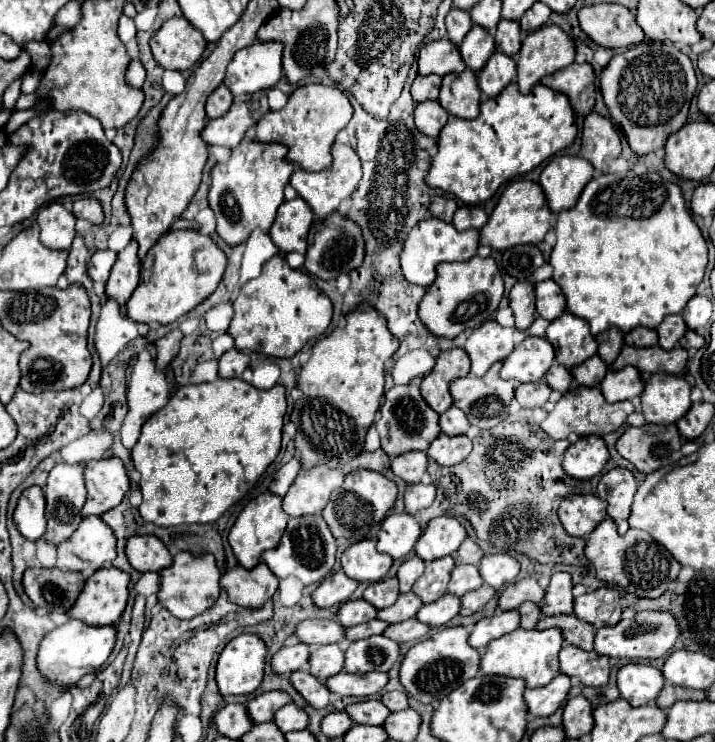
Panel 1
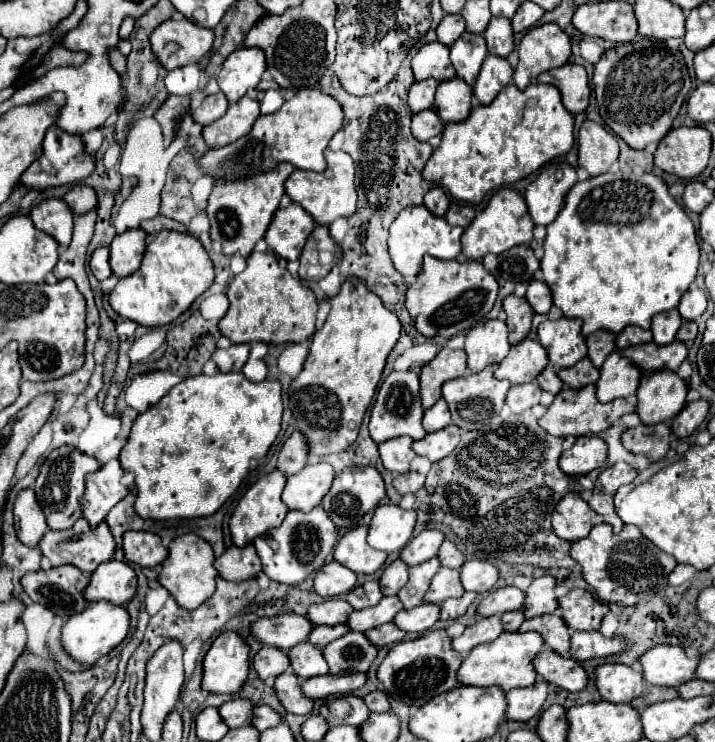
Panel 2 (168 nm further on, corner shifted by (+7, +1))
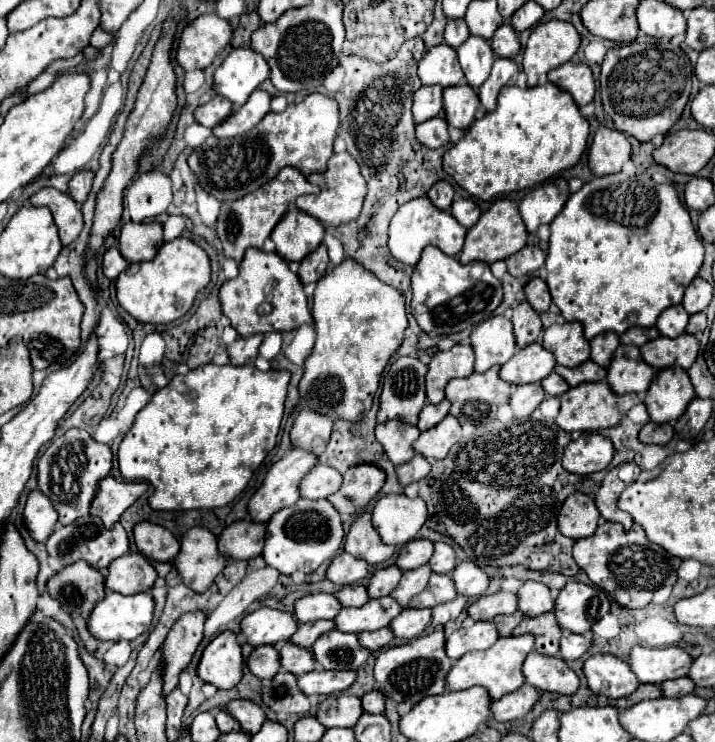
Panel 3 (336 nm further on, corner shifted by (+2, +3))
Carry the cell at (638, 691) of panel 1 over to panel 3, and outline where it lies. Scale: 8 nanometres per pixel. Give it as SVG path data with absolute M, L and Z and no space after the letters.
M593 654L585 660L583 672L593 694L605 698L623 698L637 690L639 680L627 662L611 654Z

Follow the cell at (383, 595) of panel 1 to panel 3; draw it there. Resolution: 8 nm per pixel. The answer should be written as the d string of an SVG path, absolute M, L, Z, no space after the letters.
M363 584L341 586L337 592L333 592L333 596L341 602L341 606L363 606L369 600L367 588Z

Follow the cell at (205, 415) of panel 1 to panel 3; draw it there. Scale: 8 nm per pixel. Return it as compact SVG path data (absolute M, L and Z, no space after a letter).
M203 364L195 370L189 370L187 374L175 374L171 378L171 382L165 388L157 390L153 394L151 402L137 412L137 416L131 424L131 430L125 434L125 438L119 444L117 460L119 460L119 472L121 472L123 480L149 482L155 488L153 496L149 496L149 506L153 510L213 510L213 508L221 508L221 506L229 504L231 500L235 500L247 488L249 480L253 478L255 468L265 460L269 450L275 448L275 444L277 444L277 434L279 434L279 428L281 428L281 420L283 420L283 404L285 404L285 396L287 396L289 378L291 378L291 372L287 372L287 370L261 372L253 364L245 364L245 366Z

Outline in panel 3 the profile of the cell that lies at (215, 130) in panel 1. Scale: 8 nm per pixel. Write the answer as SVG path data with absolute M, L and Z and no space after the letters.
M257 90L225 122L215 126L213 134L219 136L219 138L233 138L233 136L245 134L269 112L271 112L271 94L267 94L263 90Z

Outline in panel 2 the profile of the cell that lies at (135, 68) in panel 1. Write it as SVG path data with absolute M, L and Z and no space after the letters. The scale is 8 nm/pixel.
M117 48L110 50L110 62L112 67L120 74L125 74L127 70L127 58L123 56Z

